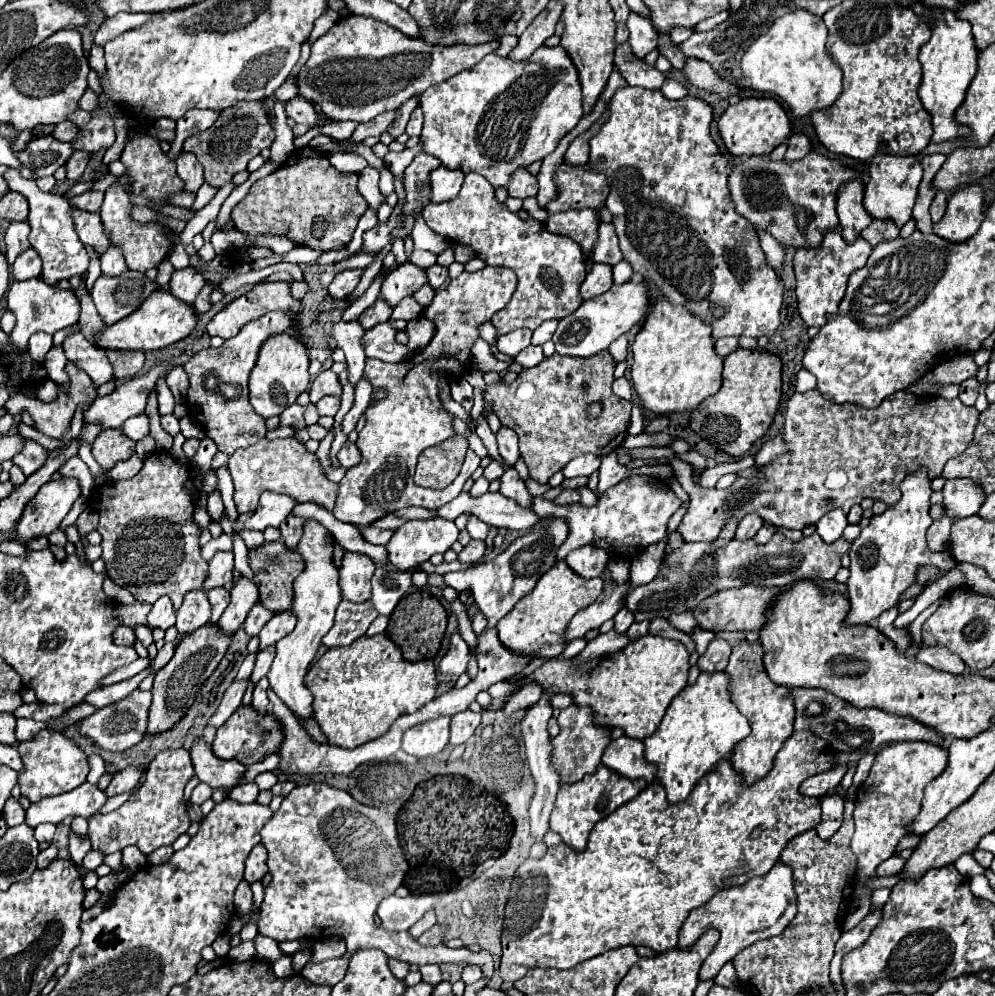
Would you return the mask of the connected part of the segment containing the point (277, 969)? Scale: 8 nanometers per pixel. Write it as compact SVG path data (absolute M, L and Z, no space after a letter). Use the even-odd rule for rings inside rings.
M284 956L284 958L280 958L280 960L278 960L278 962L272 966L274 974L276 974L278 978L292 976L292 966L290 966L290 962L292 962L292 958L290 958L290 956Z

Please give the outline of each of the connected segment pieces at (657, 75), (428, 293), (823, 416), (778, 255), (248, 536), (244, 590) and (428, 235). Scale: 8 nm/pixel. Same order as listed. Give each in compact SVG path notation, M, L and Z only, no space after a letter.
M622 44L616 48L616 66L622 70L622 76L630 86L640 86L648 90L660 90L666 82L666 76L656 68L650 68L646 62L634 60L630 46Z
M424 284L422 288L418 288L418 290L414 292L414 298L418 300L418 304L420 304L422 308L432 300L432 296L434 296L434 288L432 288L430 284Z
M818 390L794 394L788 402L784 422L784 436L790 450L778 460L774 460L772 466L762 468L766 480L760 482L760 478L756 476L742 474L726 490L708 490L702 486L694 486L690 490L688 512L682 518L678 532L686 542L710 542L720 534L720 528L728 516L742 518L748 512L760 512L760 516L768 524L774 524L778 528L784 526L802 530L806 524L816 524L832 508L848 512L854 504L860 504L864 498L878 498L890 506L898 502L898 484L916 468L928 466L930 478L940 476L944 464L966 450L966 446L972 440L976 422L978 410L974 406L962 404L958 398L944 400L934 396L916 396L906 390L888 396L876 410L868 410L856 404L830 402L824 396L820 396Z
M758 232L758 236L760 236L762 250L766 254L768 266L774 268L774 272L780 276L782 274L782 262L784 262L784 250L778 246L778 242L768 232Z
M240 530L240 536L244 538L244 542L246 542L246 546L248 546L248 548L256 548L256 546L264 544L264 536L262 536L262 532L252 532L252 530Z
M240 576L232 580L230 594L232 594L232 600L224 610L222 618L218 620L218 626L222 632L236 632L242 626L250 608L258 602L258 586L254 584L254 580Z
M422 210L414 212L414 228L412 228L412 240L414 240L414 248L418 250L430 250L434 254L440 254L446 246L448 240L436 232L432 232L424 218L422 218Z

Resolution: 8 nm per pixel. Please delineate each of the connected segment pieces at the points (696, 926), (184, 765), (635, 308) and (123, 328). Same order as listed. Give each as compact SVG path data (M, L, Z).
M776 862L776 866L772 866L772 870L768 874L754 876L742 886L720 890L712 896L712 900L708 904L692 910L680 930L678 946L688 948L706 930L710 930L710 928L720 930L720 940L718 940L716 948L712 950L712 954L704 960L704 964L700 968L700 980L708 980L708 978L714 978L718 974L718 970L728 960L732 960L742 948L746 948L758 940L782 934L794 916L796 916L796 892L794 892L792 868L786 866L784 862Z
M178 748L160 752L150 762L144 784L134 794L130 794L130 798L120 808L108 814L94 814L88 820L90 824L88 836L92 840L92 848L110 854L134 844L144 854L150 854L160 846L170 846L190 826L186 804L182 800L184 786L188 784L190 778L192 778L192 762L188 750Z
M628 280L624 284L614 284L608 292L596 298L584 300L576 312L560 320L558 330L554 332L554 338L552 338L552 342L556 344L556 352L562 356L580 356L580 358L598 354L606 350L618 336L642 324L648 314L648 308L650 308L648 286L644 282Z
M154 290L138 310L98 334L98 346L114 350L158 350L186 338L198 324L198 312L192 304L178 300L170 290Z

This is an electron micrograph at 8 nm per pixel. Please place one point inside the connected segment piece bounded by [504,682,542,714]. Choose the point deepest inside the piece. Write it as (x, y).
(527, 695)

